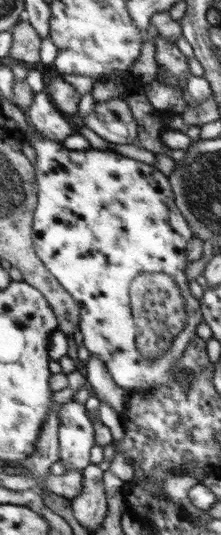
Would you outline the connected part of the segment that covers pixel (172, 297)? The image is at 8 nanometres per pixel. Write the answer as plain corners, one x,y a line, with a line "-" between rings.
33,130
30,133
30,138
28,139
28,144
33,148
35,152
35,188
38,189
38,206
35,207
34,211
34,233
33,233
33,242
34,247
37,249
38,258
42,260
42,263
46,266
47,271
51,272
51,275
54,276
56,280
59,280
59,283
62,283
62,287
74,298
78,307
80,308
80,317
81,321
78,323
80,328
80,333
82,335
81,341
82,344
86,347
87,351
90,354
96,355
97,359
100,359
105,364
107,371
110,373
111,379
115,382
115,385
118,385
122,390
127,391
129,394
145,394
153,393
157,387
169,383
173,379
173,371
180,357
182,356
183,350
186,348
186,345
189,343
189,340
195,336
196,327
202,321
202,313
200,312
200,303
189,293
189,288
187,287
186,275
183,275
183,269
185,269
185,246
187,242
191,239
191,228
187,219
184,218
179,213
177,206
174,204
173,198
173,189
170,188
169,180
164,177
157,169
152,165
137,161
135,159
127,158
121,156
111,149
107,150
96,150
95,148
87,148
82,151
72,151
64,148
61,142
51,141
50,139
45,139
37,130

